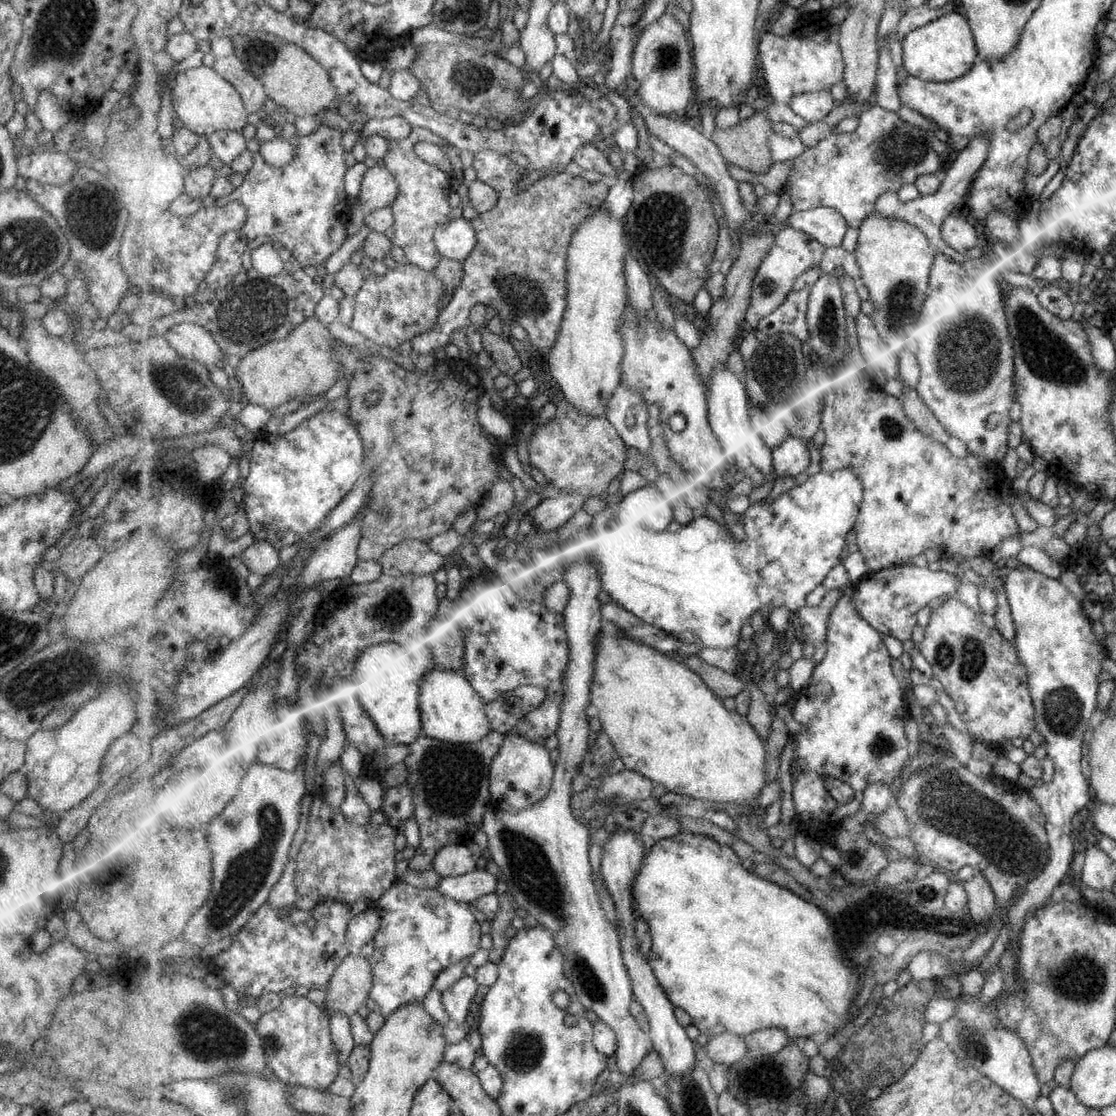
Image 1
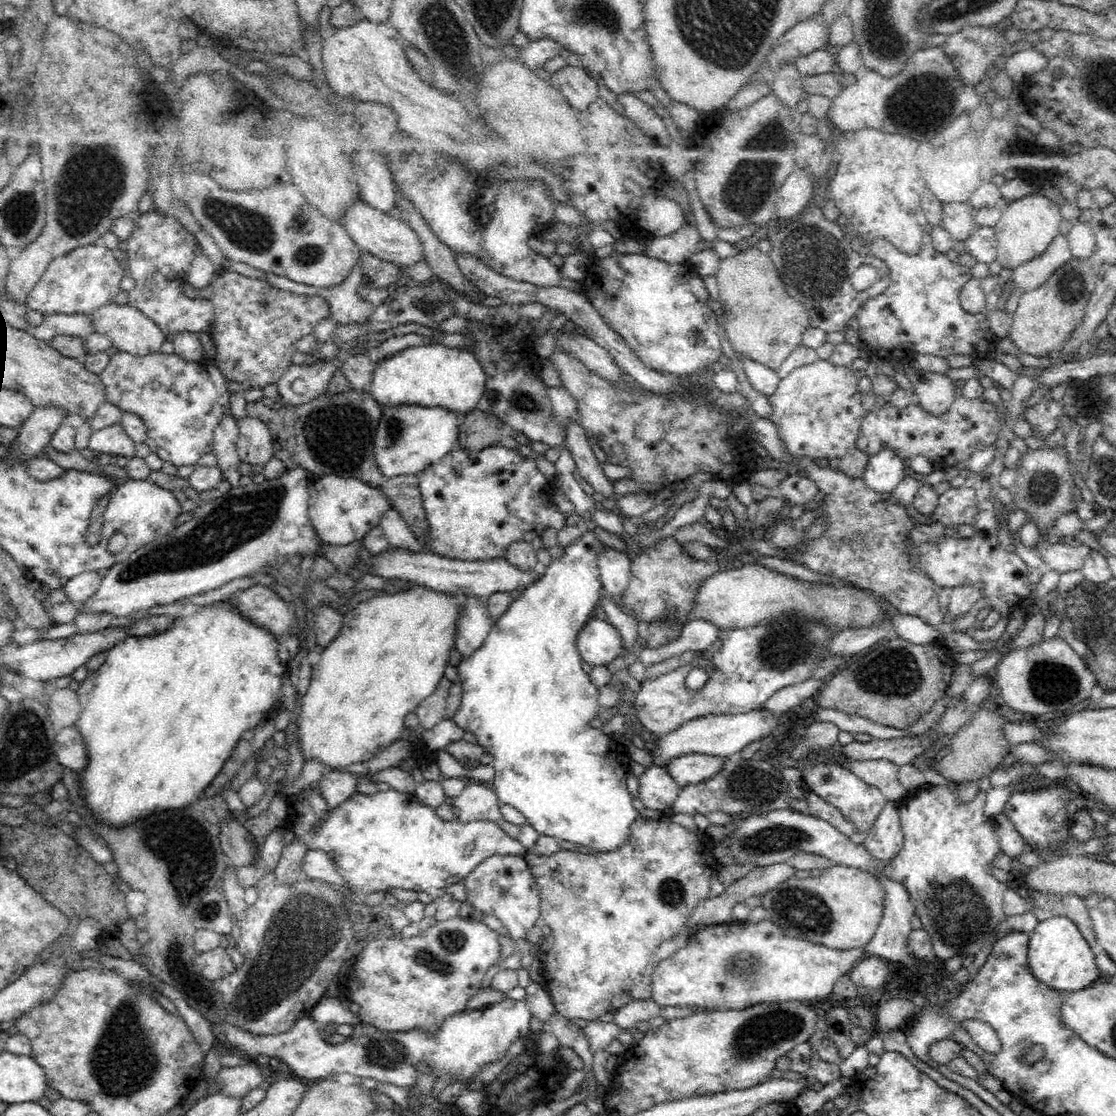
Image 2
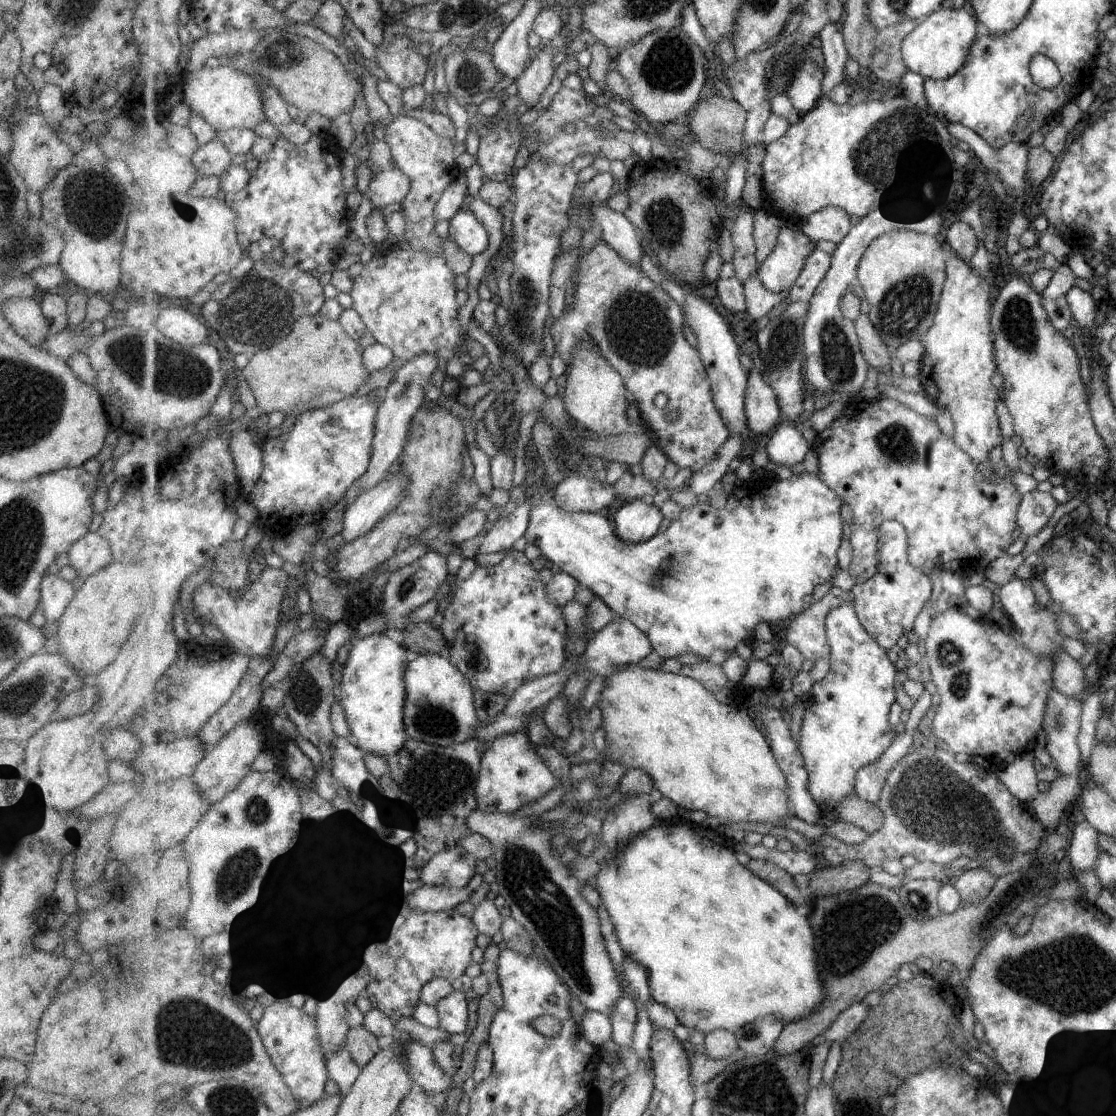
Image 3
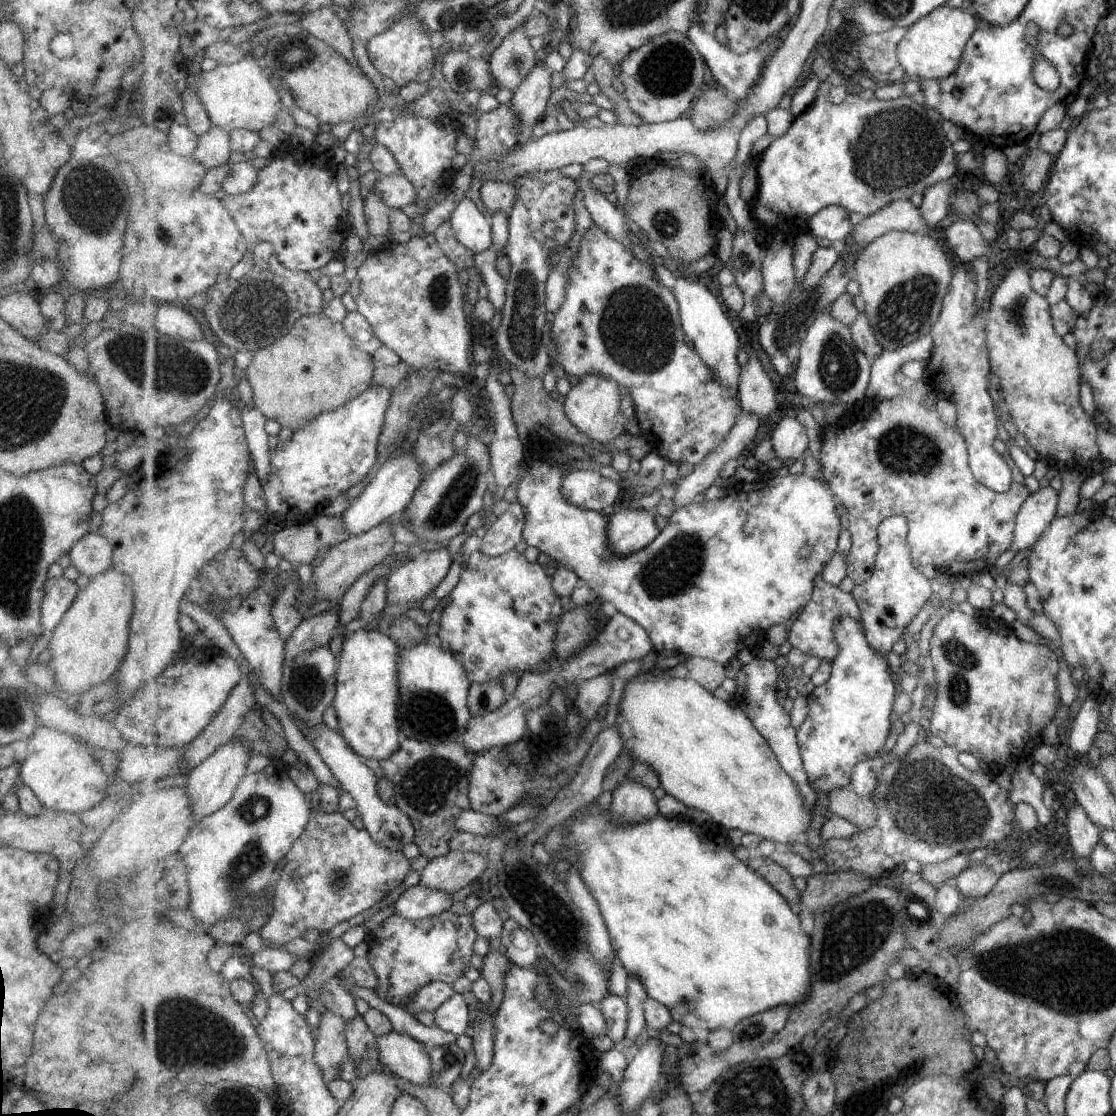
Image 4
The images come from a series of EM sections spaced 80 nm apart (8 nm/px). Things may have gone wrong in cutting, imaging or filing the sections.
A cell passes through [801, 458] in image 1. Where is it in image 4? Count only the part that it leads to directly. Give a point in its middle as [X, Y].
[791, 441]

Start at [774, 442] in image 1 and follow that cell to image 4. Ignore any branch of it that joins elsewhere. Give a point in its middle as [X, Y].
[757, 394]

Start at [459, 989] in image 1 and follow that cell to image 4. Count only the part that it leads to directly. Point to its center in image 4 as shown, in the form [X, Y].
[453, 1017]

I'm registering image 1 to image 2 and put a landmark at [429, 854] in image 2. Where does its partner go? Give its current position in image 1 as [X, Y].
[861, 676]

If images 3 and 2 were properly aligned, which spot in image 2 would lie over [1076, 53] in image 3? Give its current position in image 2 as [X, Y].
[1049, 1089]

